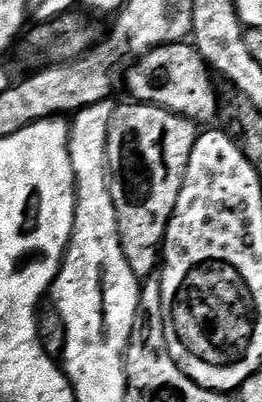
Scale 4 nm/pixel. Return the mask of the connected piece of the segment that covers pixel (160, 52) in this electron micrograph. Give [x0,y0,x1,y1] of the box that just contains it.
[125,41,221,124]

